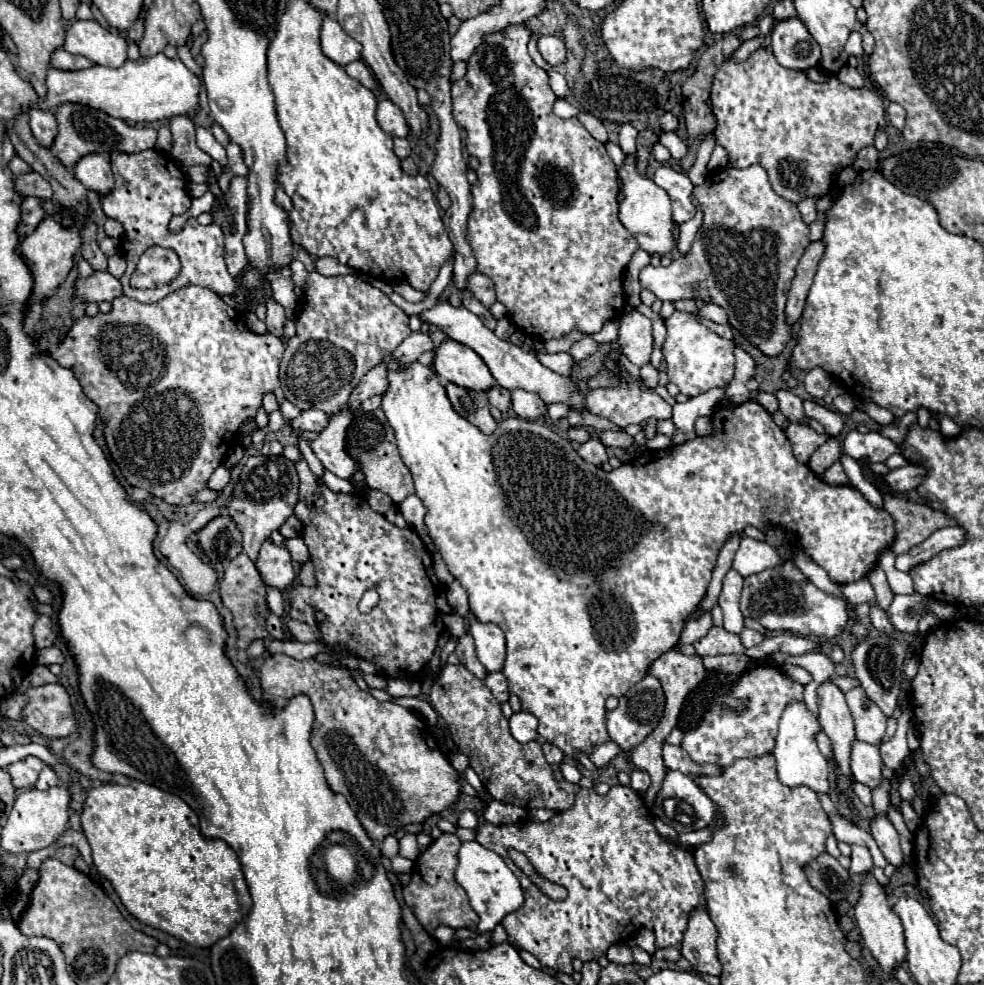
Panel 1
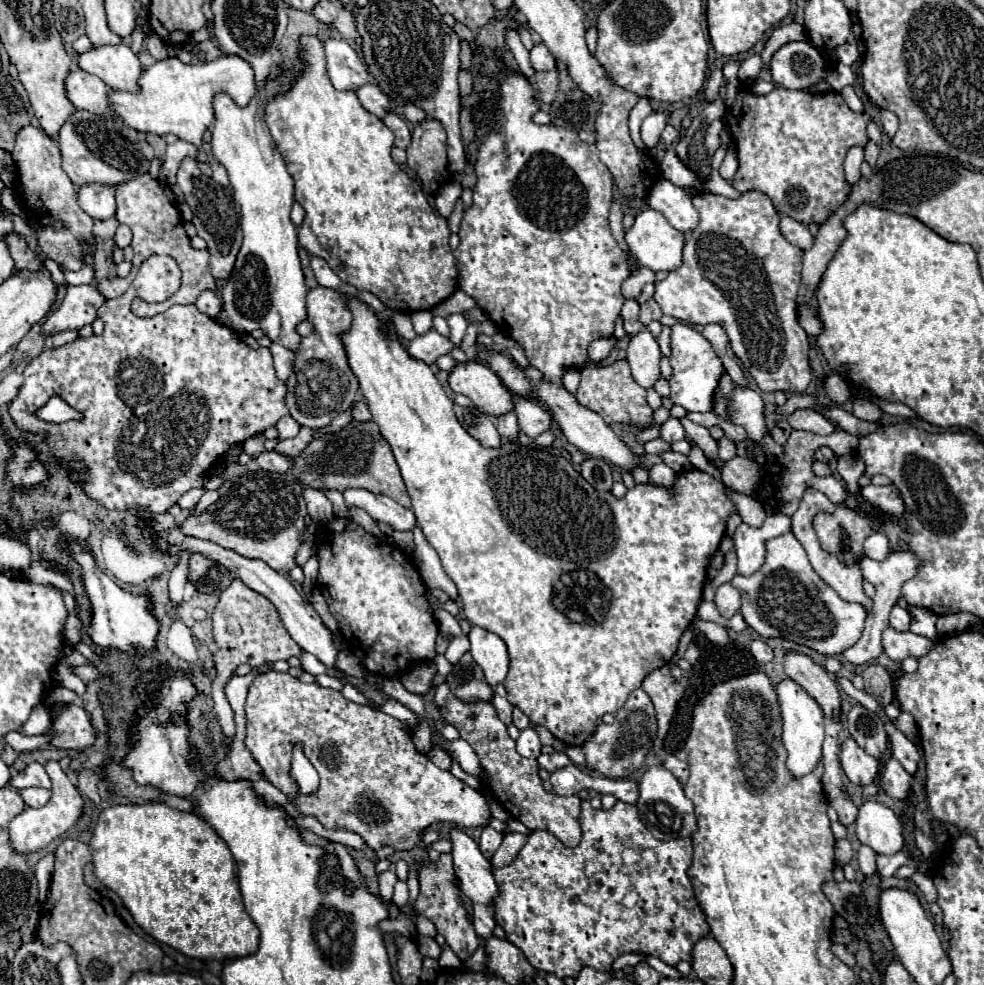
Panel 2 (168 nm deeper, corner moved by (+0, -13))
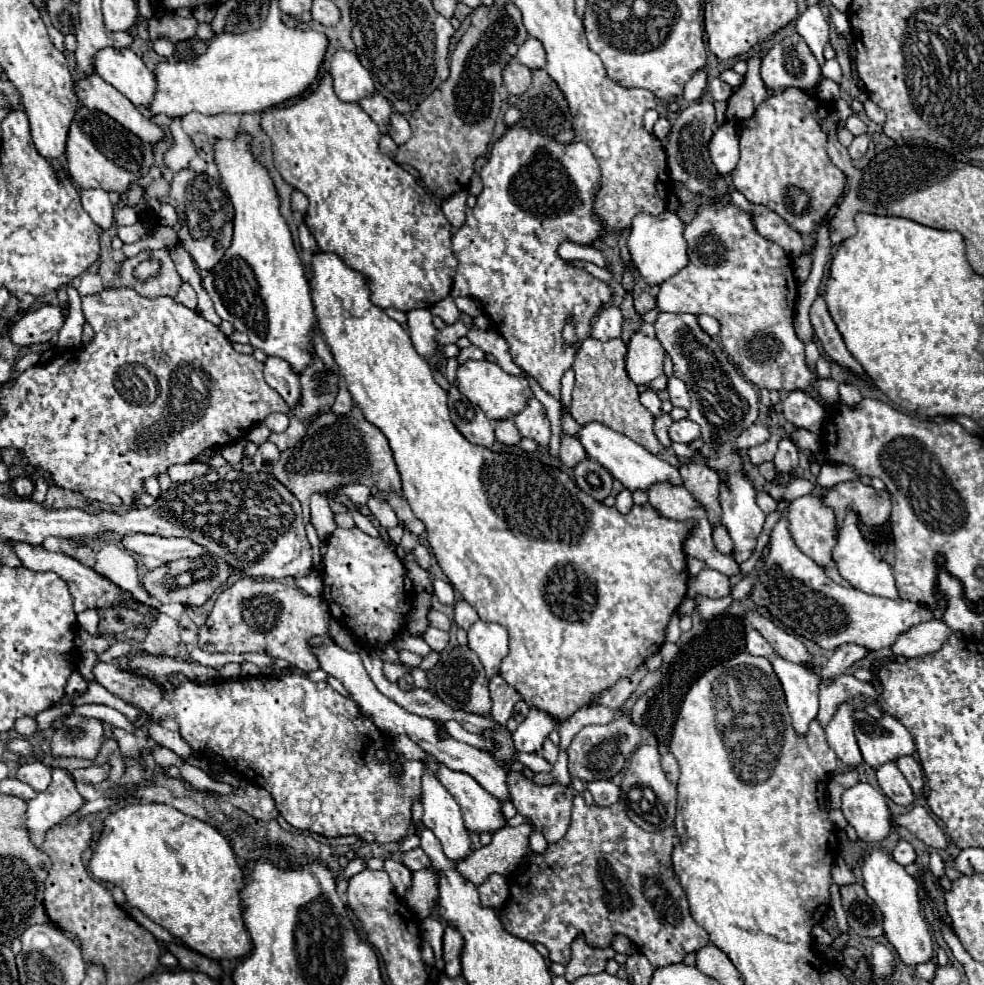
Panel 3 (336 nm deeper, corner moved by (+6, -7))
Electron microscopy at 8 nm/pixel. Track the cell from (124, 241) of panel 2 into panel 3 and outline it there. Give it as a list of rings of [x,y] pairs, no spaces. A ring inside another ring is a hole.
[[[124,205],[124,207],[120,207],[120,209],[116,211],[114,221],[116,221],[118,227],[122,227],[122,225],[134,225],[134,223],[138,221],[138,211]]]

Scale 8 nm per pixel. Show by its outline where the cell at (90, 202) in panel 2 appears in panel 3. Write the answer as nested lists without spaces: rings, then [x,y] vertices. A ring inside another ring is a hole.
[[[82,189],[80,199],[84,211],[100,229],[108,229],[112,225],[112,203],[104,189]]]

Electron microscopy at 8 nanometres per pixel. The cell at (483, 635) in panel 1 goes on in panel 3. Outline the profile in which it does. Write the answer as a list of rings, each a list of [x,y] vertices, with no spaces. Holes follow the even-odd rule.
[[[478,619],[468,629],[468,645],[478,655],[486,677],[490,679],[498,673],[502,659],[508,655],[508,633],[498,623],[486,623]]]

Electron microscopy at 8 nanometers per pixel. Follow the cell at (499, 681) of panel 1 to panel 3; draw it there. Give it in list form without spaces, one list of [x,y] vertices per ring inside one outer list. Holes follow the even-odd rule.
[[[494,675],[490,679],[490,695],[492,695],[492,719],[500,725],[506,725],[506,721],[512,717],[512,707],[516,701],[520,701],[520,695],[500,677]]]

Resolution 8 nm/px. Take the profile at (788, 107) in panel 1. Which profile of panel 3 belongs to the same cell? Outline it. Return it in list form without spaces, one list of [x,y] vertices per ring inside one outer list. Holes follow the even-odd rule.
[[[788,87],[784,91],[772,91],[766,101],[762,101],[750,119],[738,123],[740,129],[740,161],[730,173],[734,187],[750,201],[774,209],[780,217],[788,221],[798,233],[812,233],[822,225],[822,219],[830,207],[838,201],[844,191],[846,175],[832,165],[826,147],[828,133],[822,129],[822,121],[828,119],[834,105],[832,101],[822,101],[816,95],[808,95],[802,89]]]

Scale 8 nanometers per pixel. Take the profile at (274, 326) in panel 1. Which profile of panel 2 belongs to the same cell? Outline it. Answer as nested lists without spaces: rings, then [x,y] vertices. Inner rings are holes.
[[[272,343],[270,353],[274,357],[274,369],[276,369],[276,377],[280,381],[286,381],[288,375],[292,373],[292,363],[294,363],[294,353],[282,345]]]

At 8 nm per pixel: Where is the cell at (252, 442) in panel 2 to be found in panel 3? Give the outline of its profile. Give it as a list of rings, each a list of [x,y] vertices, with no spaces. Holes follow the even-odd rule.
[[[242,437],[242,439],[226,445],[226,447],[222,449],[222,457],[224,457],[228,463],[232,463],[232,465],[234,465],[234,463],[240,463],[242,457],[244,457],[244,447],[246,447],[246,445],[248,445],[248,439]]]

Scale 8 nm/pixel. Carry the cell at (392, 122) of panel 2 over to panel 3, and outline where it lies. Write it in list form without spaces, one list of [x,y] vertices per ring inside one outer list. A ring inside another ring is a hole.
[[[392,113],[392,117],[390,117],[390,127],[388,127],[388,135],[390,135],[392,141],[398,143],[398,145],[406,143],[406,141],[412,137],[410,125],[408,125],[408,121],[406,121],[404,115]]]

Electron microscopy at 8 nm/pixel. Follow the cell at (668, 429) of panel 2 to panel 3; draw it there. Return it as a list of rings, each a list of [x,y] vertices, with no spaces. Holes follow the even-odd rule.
[[[680,419],[680,421],[672,423],[672,427],[668,429],[668,435],[670,435],[672,441],[690,443],[690,441],[700,437],[700,425],[690,421],[690,419]]]

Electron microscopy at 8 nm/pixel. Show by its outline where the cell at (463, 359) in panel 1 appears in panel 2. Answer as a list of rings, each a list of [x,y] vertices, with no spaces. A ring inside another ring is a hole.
[[[478,361],[458,363],[450,371],[448,383],[454,393],[466,395],[486,415],[500,417],[514,411],[514,395],[490,367]]]

